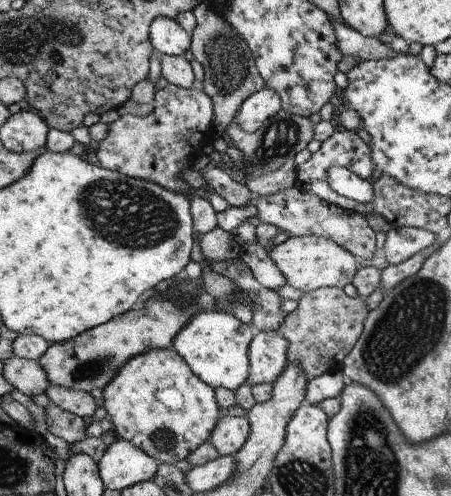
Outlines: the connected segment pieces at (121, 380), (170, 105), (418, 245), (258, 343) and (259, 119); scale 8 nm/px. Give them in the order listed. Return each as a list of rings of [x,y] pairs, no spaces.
[[[168,348],[131,356],[101,390],[100,413],[109,416],[118,438],[133,444],[157,464],[175,465],[209,439],[221,416],[214,389],[201,382],[185,360]]]
[[[166,85],[155,91],[153,111],[147,116],[119,115],[107,125],[107,136],[98,142],[96,157],[101,167],[125,176],[153,182],[165,190],[184,190],[188,185],[179,178],[186,168],[186,157],[201,154],[205,142],[213,141],[211,99],[199,86],[188,89]]]
[[[393,226],[385,233],[381,251],[389,265],[405,262],[413,254],[433,247],[435,236],[427,230],[415,227]]]
[[[259,331],[248,344],[249,385],[272,382],[283,372],[287,364],[287,340],[277,331]]]
[[[261,87],[239,105],[233,122],[247,134],[255,132],[269,116],[275,116],[280,109],[280,98],[269,88]]]

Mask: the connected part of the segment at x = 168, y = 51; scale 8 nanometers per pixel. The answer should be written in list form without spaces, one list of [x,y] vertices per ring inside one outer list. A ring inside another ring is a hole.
[[[157,16],[149,24],[149,42],[152,48],[167,56],[183,55],[189,48],[190,36],[176,19]]]

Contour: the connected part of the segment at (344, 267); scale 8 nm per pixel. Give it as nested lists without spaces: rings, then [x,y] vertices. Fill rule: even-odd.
[[[290,235],[284,242],[273,245],[267,252],[267,256],[275,264],[275,268],[283,274],[285,284],[302,293],[321,287],[342,289],[345,284],[351,282],[356,271],[356,263],[352,254],[349,254],[341,246],[337,246],[335,242],[316,236]]]

